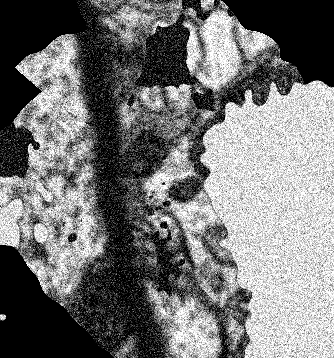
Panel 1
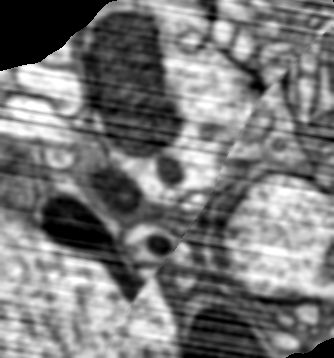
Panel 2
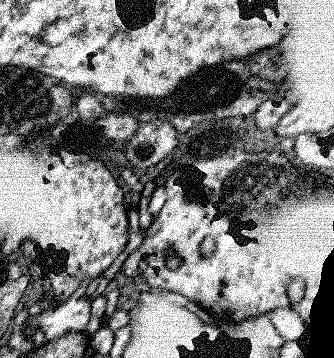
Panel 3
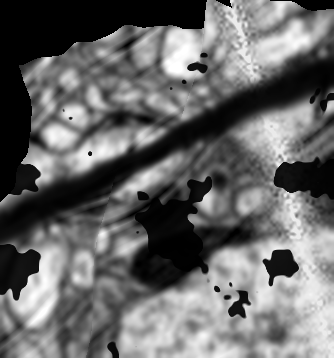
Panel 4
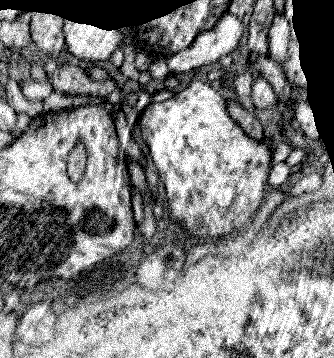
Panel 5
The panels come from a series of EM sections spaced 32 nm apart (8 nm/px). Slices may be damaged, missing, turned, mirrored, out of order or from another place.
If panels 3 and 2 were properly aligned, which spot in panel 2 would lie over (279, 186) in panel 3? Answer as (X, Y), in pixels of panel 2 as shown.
(119, 104)

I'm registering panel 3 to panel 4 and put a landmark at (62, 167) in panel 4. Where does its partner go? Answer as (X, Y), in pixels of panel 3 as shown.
(292, 297)

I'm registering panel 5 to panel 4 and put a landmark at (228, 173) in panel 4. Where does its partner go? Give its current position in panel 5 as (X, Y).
(180, 251)

